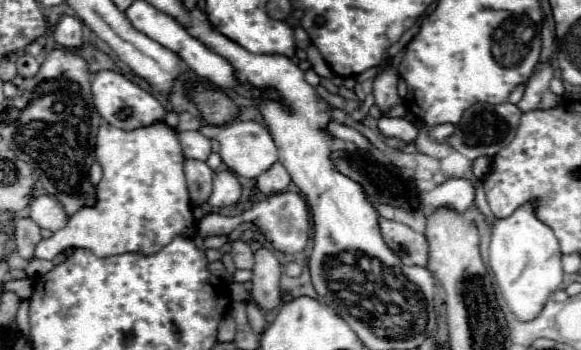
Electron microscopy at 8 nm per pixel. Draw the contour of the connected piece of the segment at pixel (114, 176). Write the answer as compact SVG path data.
M103 124L97 134L95 148L97 162L103 168L103 178L97 186L99 202L95 208L81 208L81 212L69 218L69 224L55 232L51 238L41 240L35 248L35 258L53 260L59 252L67 248L89 248L95 256L113 256L123 252L155 254L167 246L173 236L195 234L195 218L189 206L189 190L183 174L183 152L177 134L165 124L153 124L153 128L139 128L137 132L121 132L111 124Z

